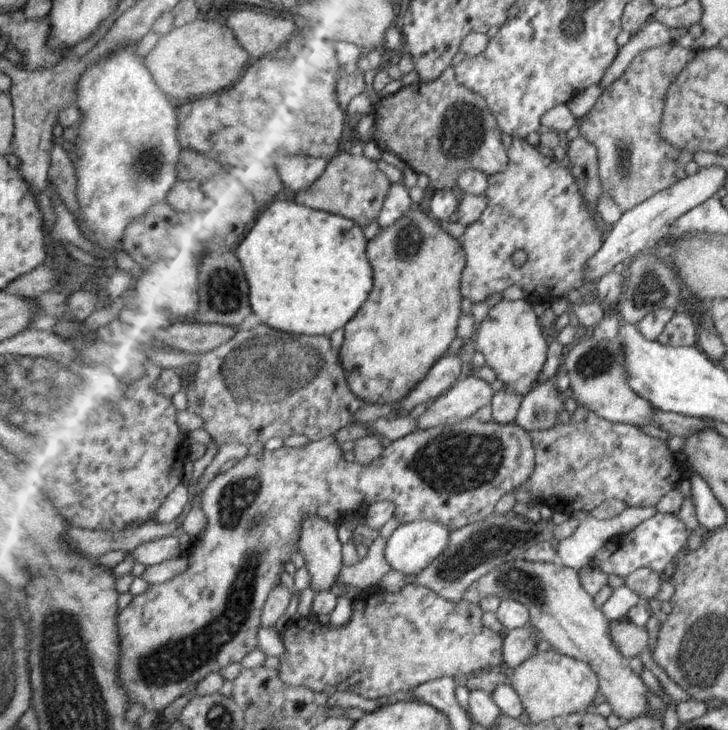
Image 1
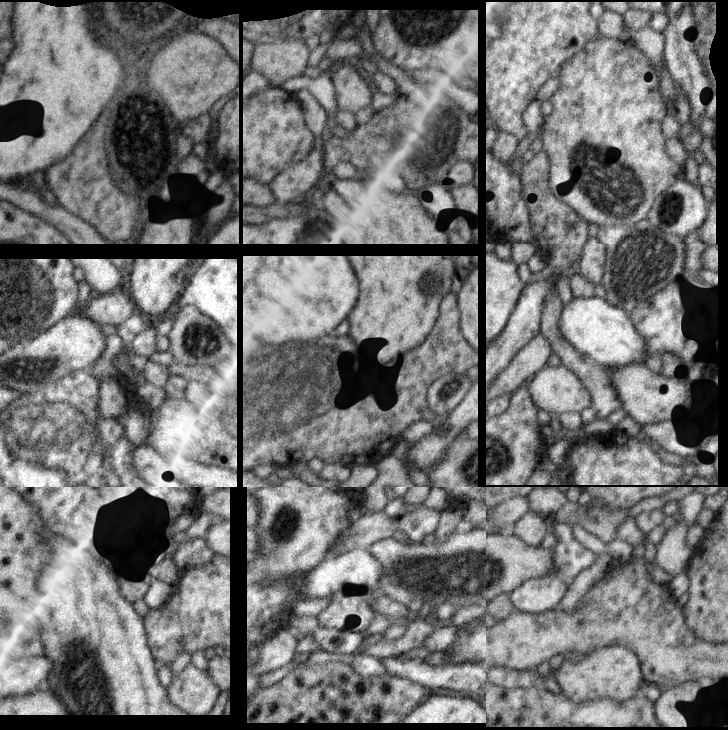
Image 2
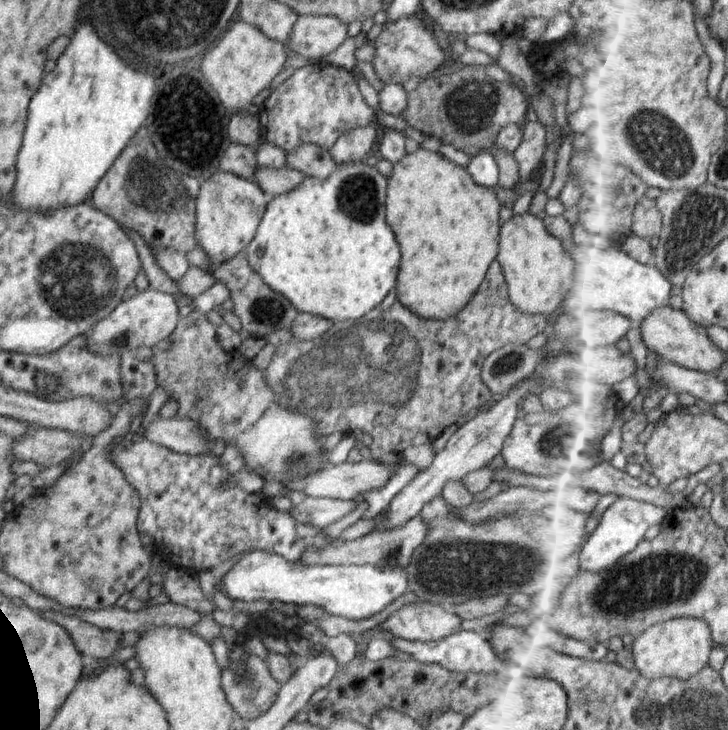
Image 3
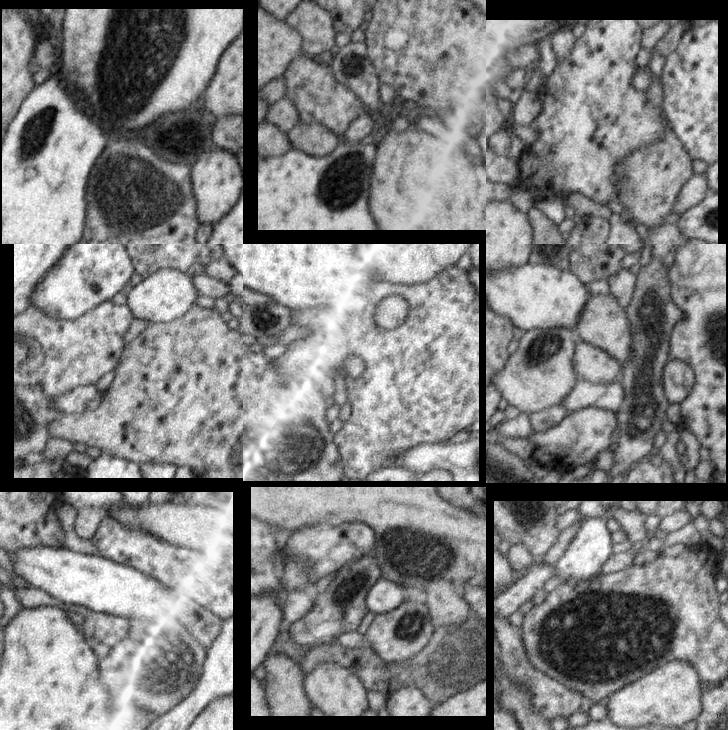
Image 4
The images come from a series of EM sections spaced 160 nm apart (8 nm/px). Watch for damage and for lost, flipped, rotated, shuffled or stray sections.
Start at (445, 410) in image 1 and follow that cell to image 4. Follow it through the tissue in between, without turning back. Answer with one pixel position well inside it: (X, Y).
(592, 365)

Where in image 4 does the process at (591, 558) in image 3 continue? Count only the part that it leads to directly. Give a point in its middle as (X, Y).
(591, 549)

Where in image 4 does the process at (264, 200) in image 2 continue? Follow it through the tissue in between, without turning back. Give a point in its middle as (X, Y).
(314, 138)

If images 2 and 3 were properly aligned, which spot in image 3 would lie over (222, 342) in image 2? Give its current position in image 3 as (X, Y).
(284, 307)

